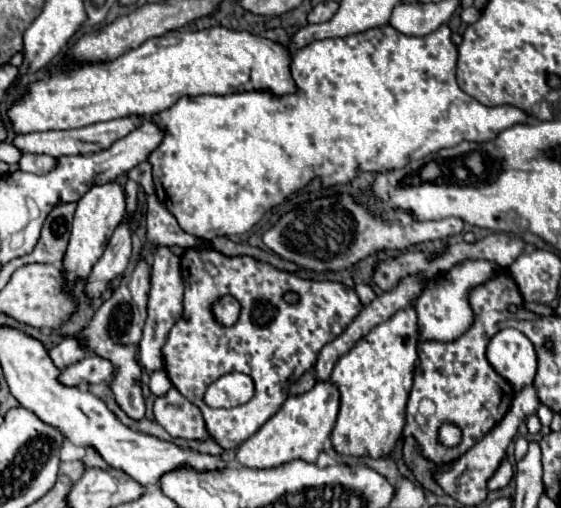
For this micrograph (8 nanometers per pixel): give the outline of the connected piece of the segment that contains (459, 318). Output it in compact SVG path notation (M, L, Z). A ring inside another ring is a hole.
M474 261L474 263L462 263L454 269L450 269L448 273L440 275L438 279L430 281L422 295L416 299L416 311L418 311L418 325L420 325L420 341L424 339L436 339L436 341L454 341L458 339L458 335L462 335L470 323L472 323L472 311L468 305L468 293L478 285L484 283L486 279L490 279L490 275L494 275L498 267L494 267L494 263L482 263L482 261Z

